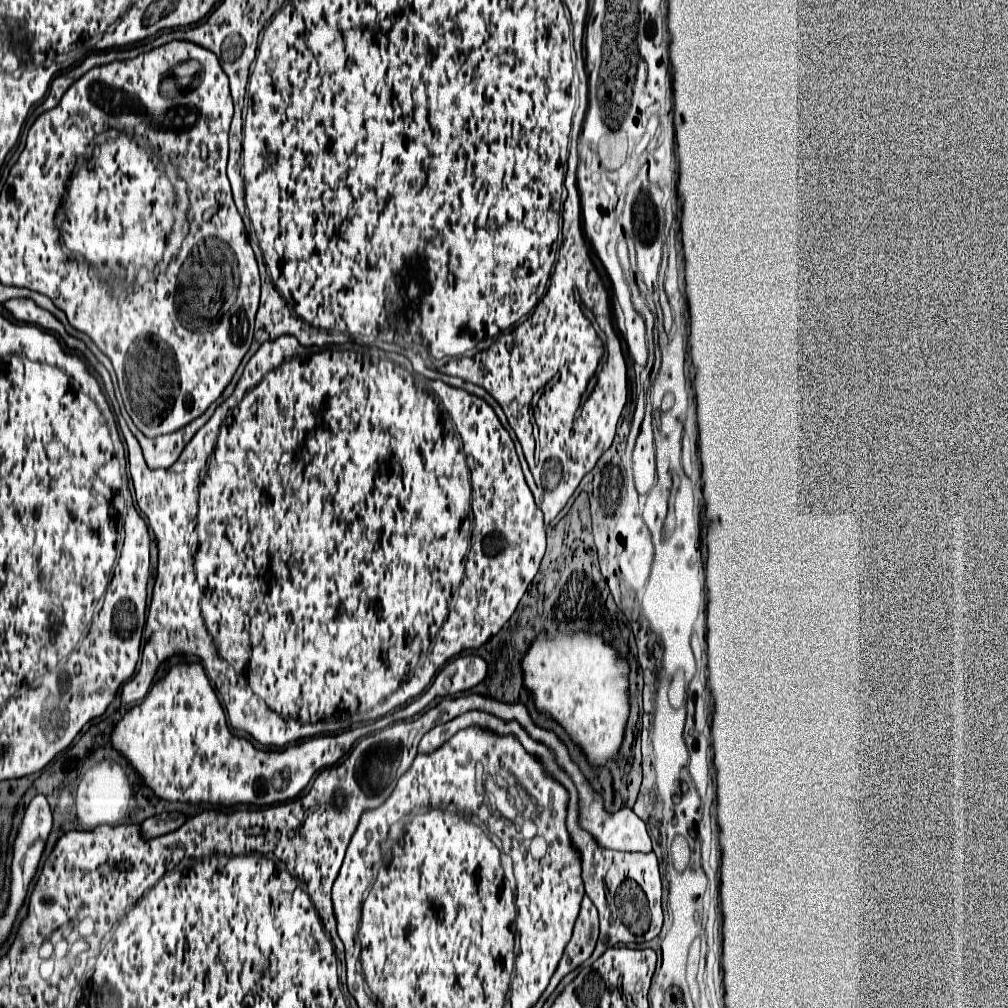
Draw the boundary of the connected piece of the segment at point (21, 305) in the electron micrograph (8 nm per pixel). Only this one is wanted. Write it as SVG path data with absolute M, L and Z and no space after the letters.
M19 298L19 300L7 300L3 304L11 316L19 322L27 322L27 324L35 324L35 326L41 326L43 330L49 330L49 332L55 332L71 350L75 350L75 338L71 338L63 324L47 310L39 308L33 300L27 300L27 298Z

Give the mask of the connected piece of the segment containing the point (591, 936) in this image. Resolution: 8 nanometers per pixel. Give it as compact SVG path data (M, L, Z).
M585 896L583 898L583 906L579 912L579 918L575 922L575 930L573 930L573 938L567 944L567 950L559 962L557 974L551 978L549 988L543 992L543 1000L547 1000L551 996L551 992L557 988L557 984L577 966L581 966L595 950L595 942L599 936L599 916L597 916L597 908L593 906L593 902Z

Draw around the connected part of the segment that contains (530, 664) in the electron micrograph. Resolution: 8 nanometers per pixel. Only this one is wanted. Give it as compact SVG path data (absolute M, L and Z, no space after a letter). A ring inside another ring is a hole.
M543 632L527 650L521 668L525 674L523 680L525 688L531 690L537 710L551 714L569 732L569 736L577 744L581 744L591 764L601 766L603 762L607 762L617 754L621 746L627 714L629 714L629 702L627 702L629 666L625 660L617 656L615 648L605 644L601 636L587 634L587 632L571 632L571 634L557 634L557 636Z

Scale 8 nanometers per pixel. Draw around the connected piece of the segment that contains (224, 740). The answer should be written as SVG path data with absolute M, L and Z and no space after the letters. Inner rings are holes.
M463 654L451 660L435 676L427 692L417 696L411 704L395 710L367 726L335 734L317 736L283 750L257 750L249 740L235 736L225 720L221 702L205 676L201 662L179 662L159 678L139 706L133 706L113 728L111 746L131 764L139 774L143 786L169 802L213 804L231 808L237 804L271 806L297 798L309 780L325 766L333 766L349 748L365 734L381 730L397 720L413 718L423 712L433 698L465 692L477 686L487 674L487 662L477 654ZM287 768L287 780L283 772ZM281 778L281 780L279 780Z

